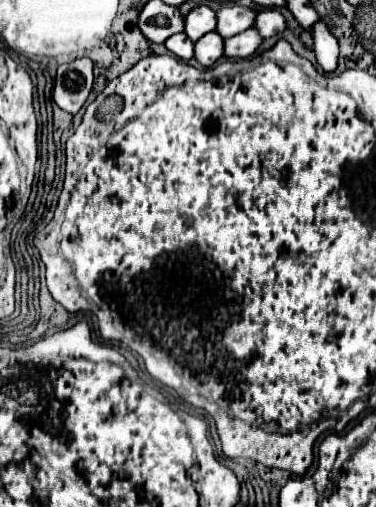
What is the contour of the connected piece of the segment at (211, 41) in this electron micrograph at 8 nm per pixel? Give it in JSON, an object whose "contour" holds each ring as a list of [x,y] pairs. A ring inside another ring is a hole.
{"contour":[[[208,32],[198,42],[194,42],[194,58],[204,68],[218,62],[222,58],[222,50],[224,50],[224,40],[216,32]]]}

